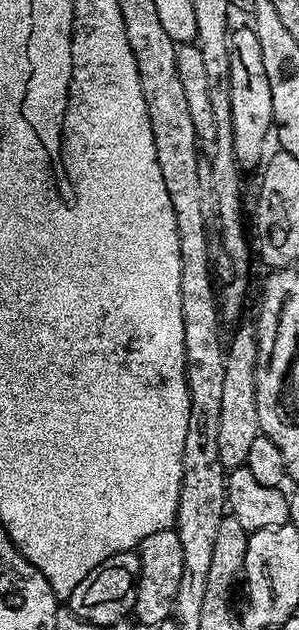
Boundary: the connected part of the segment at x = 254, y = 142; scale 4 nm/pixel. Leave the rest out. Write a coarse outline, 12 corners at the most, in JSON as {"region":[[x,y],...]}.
{"region":[[254,27],[230,33],[233,154],[258,169],[273,93]]}

